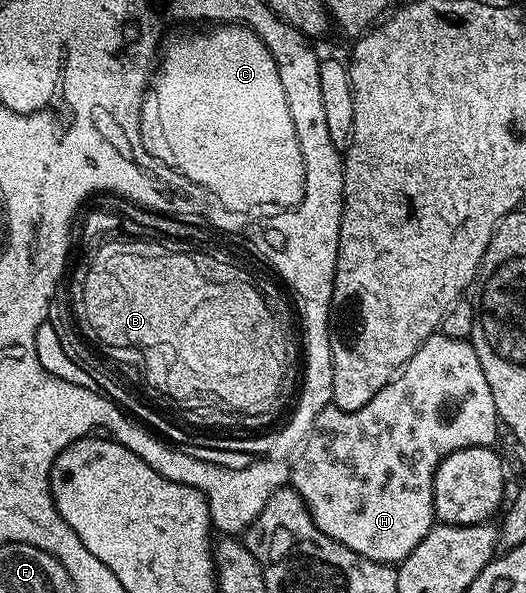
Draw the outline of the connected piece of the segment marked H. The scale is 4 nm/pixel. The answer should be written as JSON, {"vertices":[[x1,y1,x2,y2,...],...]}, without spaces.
{"vertices":[[437,331,432,336,427,337,418,347,418,351,411,357,403,369,397,372,396,376,388,382,366,407,358,407,358,411,342,411,337,405,328,403,321,413,316,414,316,424,310,436,303,442,298,456,290,469,290,485,298,491,298,495,304,501,304,506,310,511,318,531,330,535,338,543,350,547,358,555,362,555,371,561,381,561,384,565,395,566,397,563,406,559,422,539,431,531,436,521,436,512,434,511,434,475,442,463,454,451,462,451,470,447,492,447,497,443,496,429,498,430,498,418,496,408,494,407,494,395,490,395,490,383,486,383,486,375,482,375,482,367,478,363,478,355,474,351,471,340,459,341,450,339,443,333]]}

